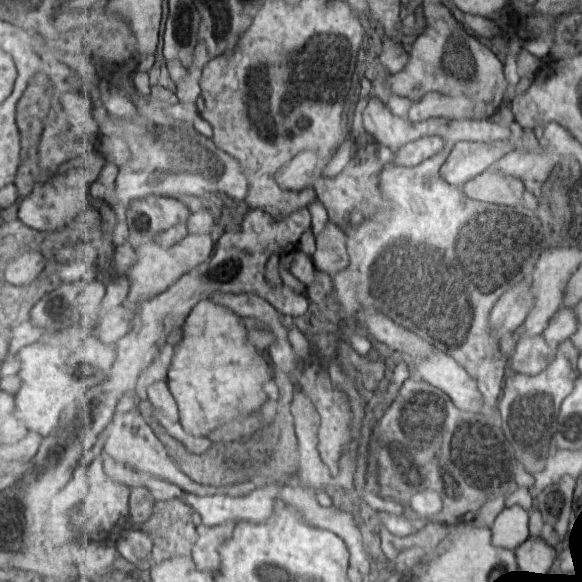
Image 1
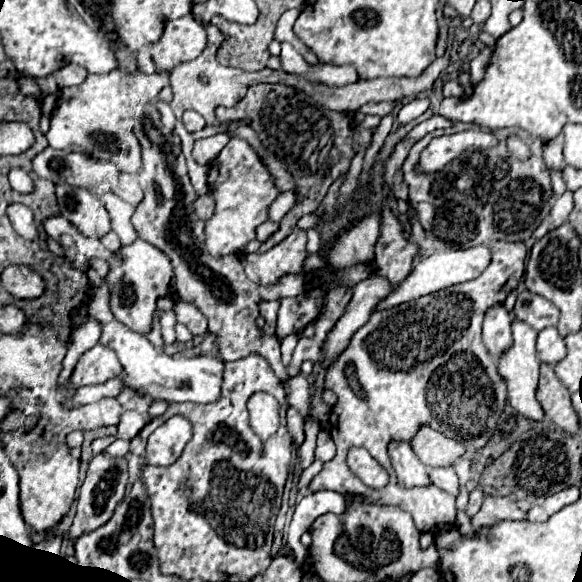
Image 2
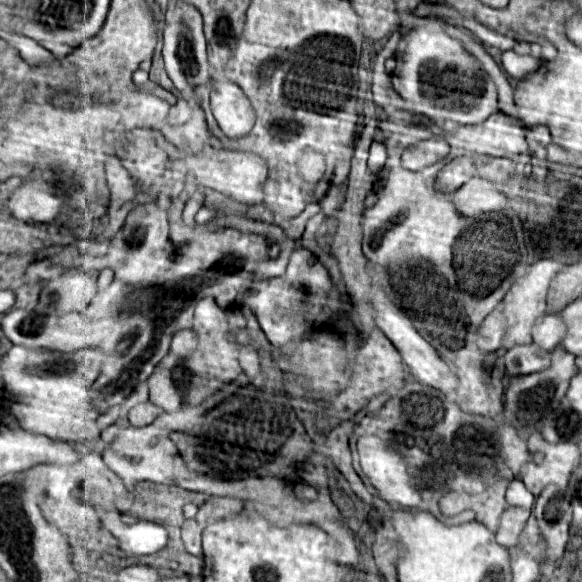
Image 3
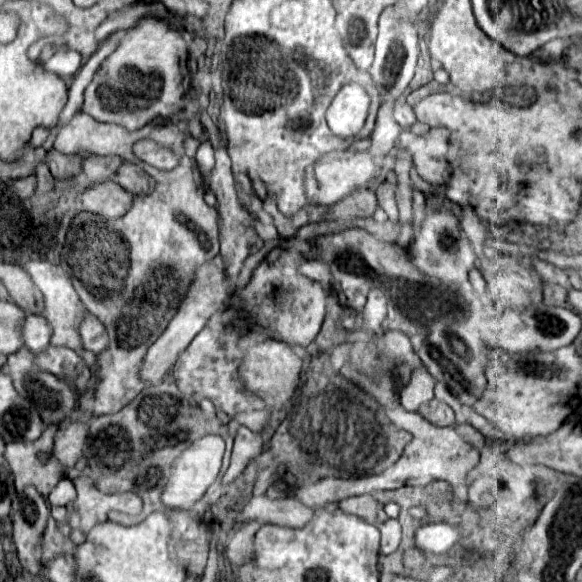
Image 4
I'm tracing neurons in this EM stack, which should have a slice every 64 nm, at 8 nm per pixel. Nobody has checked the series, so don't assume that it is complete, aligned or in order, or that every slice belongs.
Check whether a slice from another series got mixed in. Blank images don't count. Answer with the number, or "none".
none

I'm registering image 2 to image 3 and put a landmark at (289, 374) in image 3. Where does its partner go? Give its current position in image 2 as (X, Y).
(317, 212)

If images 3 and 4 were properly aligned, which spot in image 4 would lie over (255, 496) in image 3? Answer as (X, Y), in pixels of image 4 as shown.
(326, 496)

